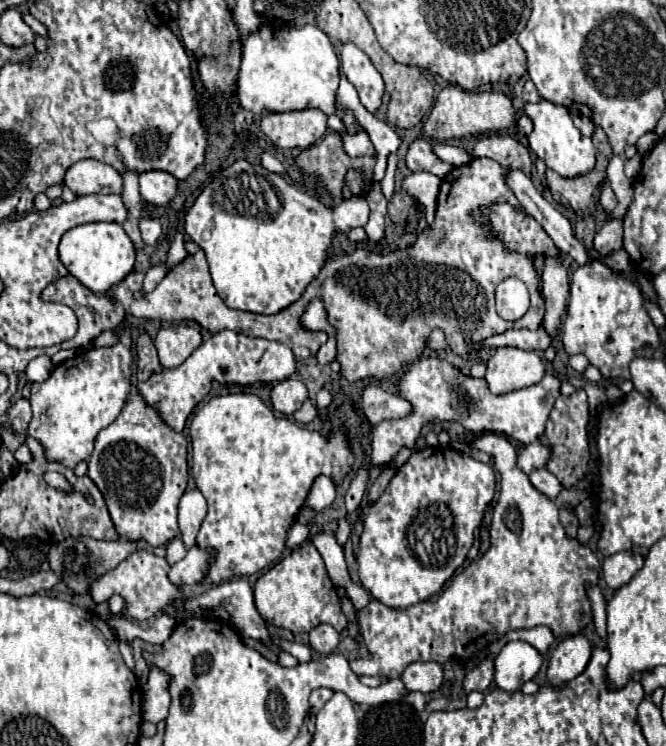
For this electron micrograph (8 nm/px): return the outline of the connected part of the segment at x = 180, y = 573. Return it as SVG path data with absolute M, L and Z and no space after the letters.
M194 545L182 561L172 565L170 581L176 585L198 585L206 577L208 565L212 561L214 561L212 549L200 549L198 545Z

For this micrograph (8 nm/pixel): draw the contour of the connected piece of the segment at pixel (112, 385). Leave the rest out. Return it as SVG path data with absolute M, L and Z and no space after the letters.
M126 321L124 325L126 329L114 347L86 349L76 357L56 365L46 381L32 385L30 405L34 415L28 435L44 445L48 459L70 469L74 469L80 461L88 461L96 435L120 415L130 393L132 377L132 337L130 325Z

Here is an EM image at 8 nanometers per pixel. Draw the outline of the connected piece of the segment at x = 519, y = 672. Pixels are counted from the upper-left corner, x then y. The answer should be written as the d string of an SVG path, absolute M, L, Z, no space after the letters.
M510 641L494 659L494 683L506 693L516 693L542 665L542 655L524 641Z

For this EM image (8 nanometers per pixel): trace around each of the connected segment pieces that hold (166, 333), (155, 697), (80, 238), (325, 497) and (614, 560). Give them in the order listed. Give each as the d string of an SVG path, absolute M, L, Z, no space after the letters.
M184 323L160 329L154 339L164 369L174 369L180 363L184 363L200 343L202 343L200 331Z
M156 667L150 669L148 683L142 687L142 717L150 723L160 723L168 715L168 675Z
M84 223L70 229L60 241L58 255L70 275L94 293L104 293L118 285L132 271L136 261L134 243L120 223Z
M316 477L316 481L312 483L312 489L308 493L308 499L306 499L306 505L312 507L312 509L324 509L328 507L336 497L336 491L334 491L334 483L330 477Z
M632 551L614 553L614 555L606 557L604 563L602 563L604 581L606 581L608 587L618 589L618 587L626 585L642 565L644 565L642 557L632 553Z

